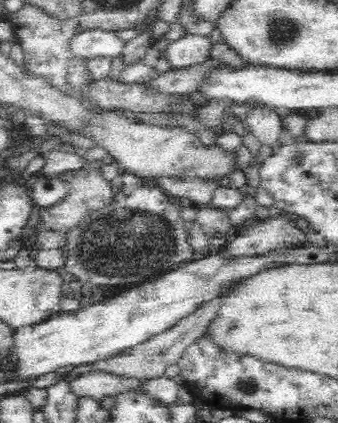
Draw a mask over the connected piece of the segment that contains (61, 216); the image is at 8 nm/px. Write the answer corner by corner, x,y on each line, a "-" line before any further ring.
96,164
93,168
65,171
61,176
69,181
69,195
53,207
38,209
38,217
47,230
66,234
73,226
79,225
88,213
109,205
113,194
110,183
103,177
101,164

